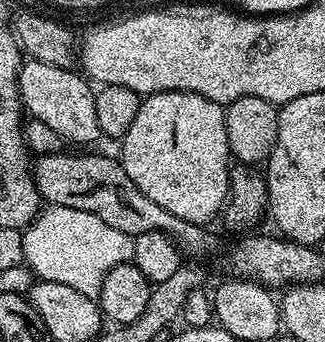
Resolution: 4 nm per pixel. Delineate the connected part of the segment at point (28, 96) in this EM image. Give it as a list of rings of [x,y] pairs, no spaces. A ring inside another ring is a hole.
[[[28,60],[21,65],[18,88],[20,103],[24,105],[25,111],[35,121],[54,128],[54,132],[58,132],[58,136],[65,143],[101,141],[98,115],[94,113],[96,90],[93,83],[83,73],[67,66]]]

